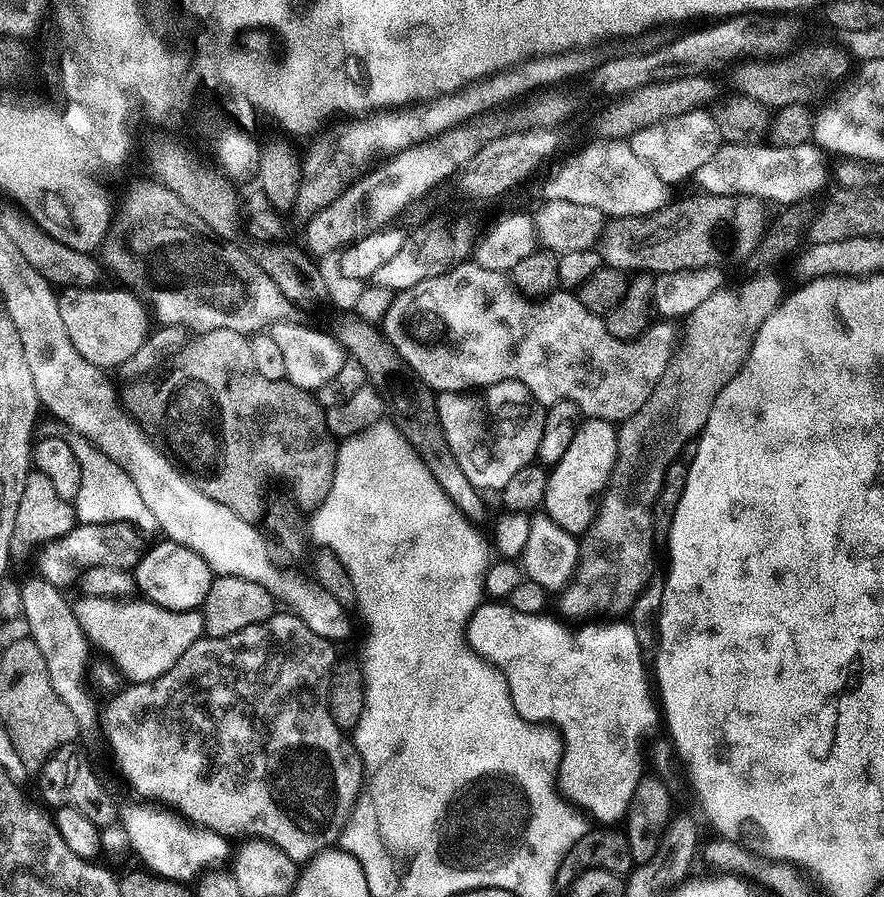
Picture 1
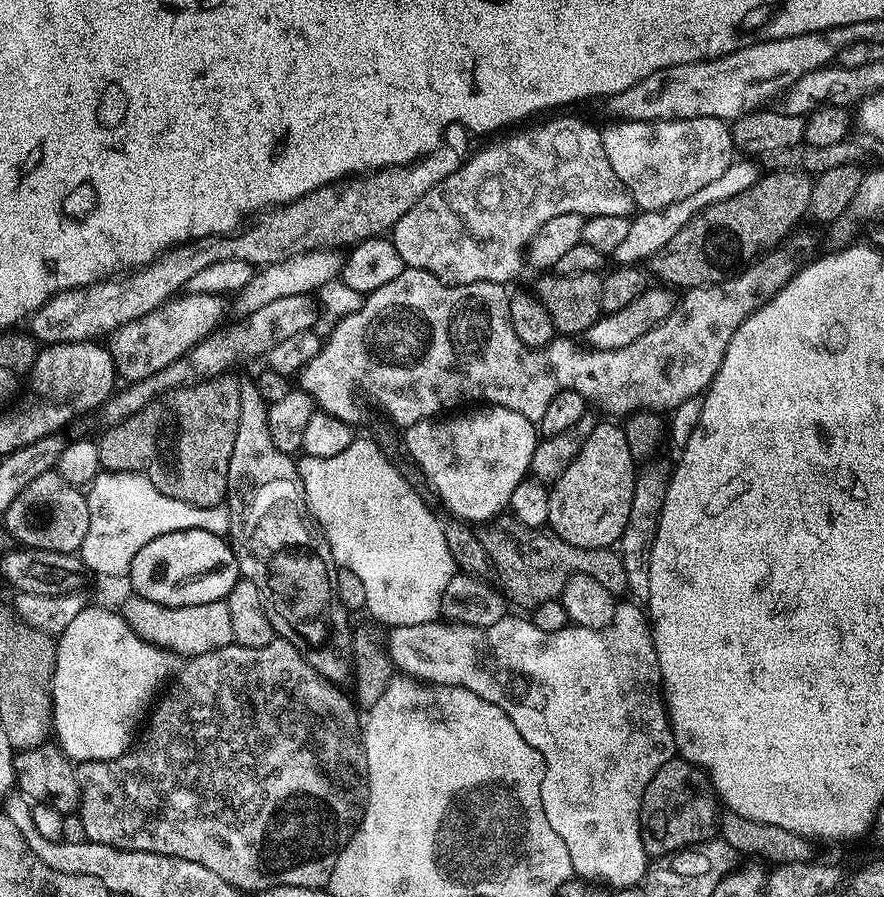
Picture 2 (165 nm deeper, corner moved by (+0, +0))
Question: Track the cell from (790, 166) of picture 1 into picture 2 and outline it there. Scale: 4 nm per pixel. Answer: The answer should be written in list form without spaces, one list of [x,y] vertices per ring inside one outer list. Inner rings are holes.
[[[748,158],[733,159],[730,167],[719,178],[714,178],[714,182],[710,182],[710,186],[702,186],[702,190],[694,190],[694,194],[686,194],[681,200],[670,202],[668,206],[660,210],[637,211],[631,217],[632,225],[626,234],[626,239],[616,248],[615,263],[620,266],[639,265],[643,256],[644,259],[650,258],[658,250],[662,250],[662,246],[666,246],[666,242],[670,242],[670,238],[674,238],[674,234],[678,234],[678,230],[682,230],[682,226],[686,226],[686,222],[690,222],[690,218],[694,218],[694,214],[698,214],[714,202],[734,198],[734,194],[738,194],[742,190],[750,190],[750,186],[758,179],[758,171],[756,172],[756,168],[751,162],[753,163]]]

